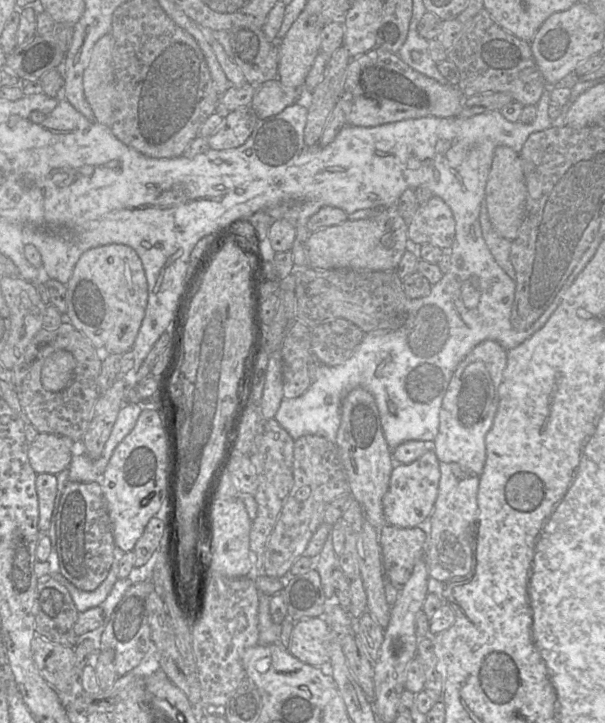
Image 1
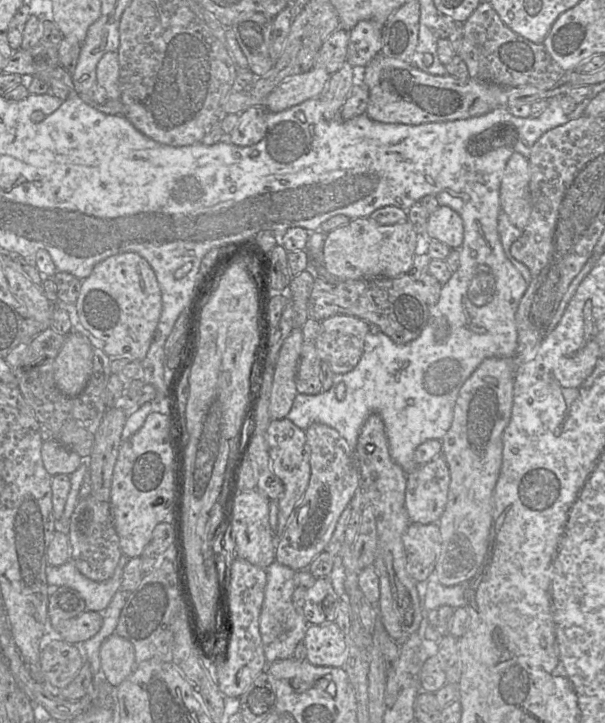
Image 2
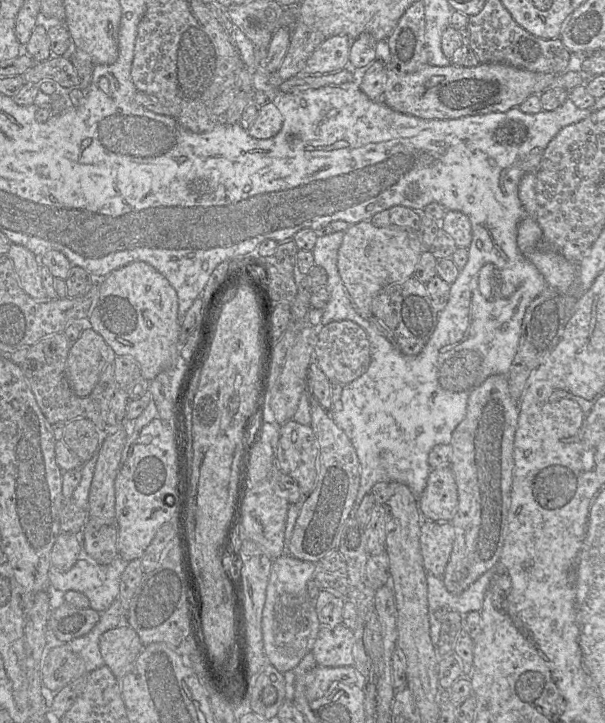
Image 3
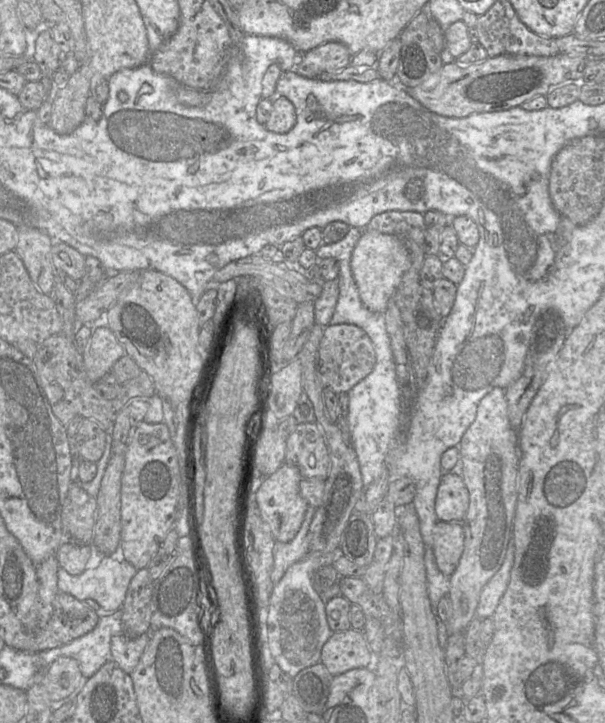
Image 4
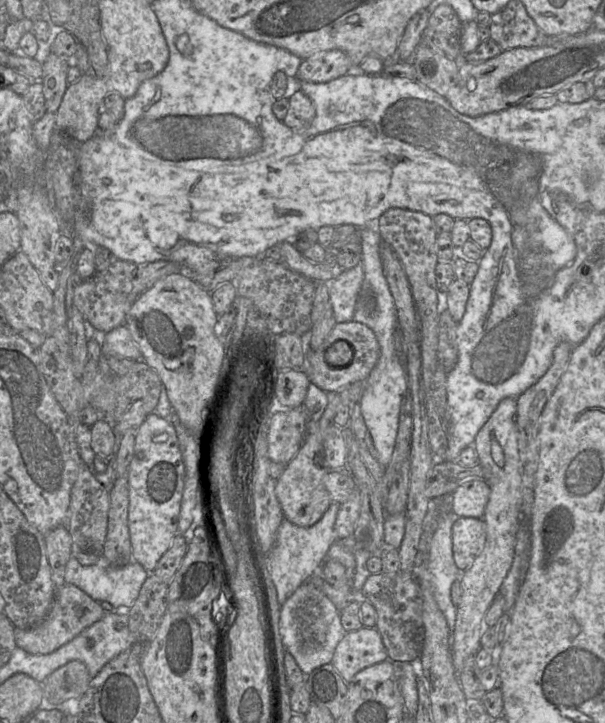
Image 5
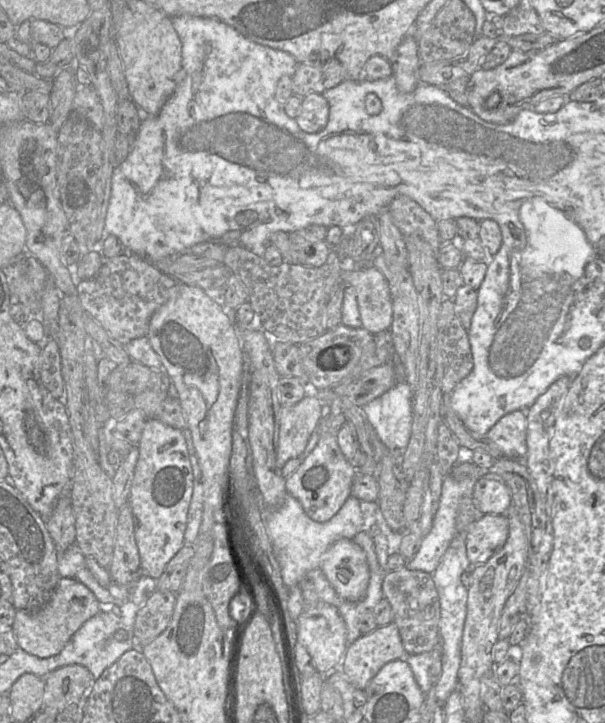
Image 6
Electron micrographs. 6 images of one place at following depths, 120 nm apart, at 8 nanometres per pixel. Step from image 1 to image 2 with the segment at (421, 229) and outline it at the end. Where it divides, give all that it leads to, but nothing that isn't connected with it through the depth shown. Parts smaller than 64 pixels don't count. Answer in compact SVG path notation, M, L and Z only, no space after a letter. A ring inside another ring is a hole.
M439 206L428 217L425 238L440 241L451 249L460 248L464 238L461 216L448 206Z

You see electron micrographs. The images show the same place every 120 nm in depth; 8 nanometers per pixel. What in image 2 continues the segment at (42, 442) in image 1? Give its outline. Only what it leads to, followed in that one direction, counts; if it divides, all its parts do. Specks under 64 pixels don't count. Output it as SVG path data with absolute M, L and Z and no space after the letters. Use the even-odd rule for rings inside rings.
M57 439L43 442L41 457L45 469L51 476L58 474L71 475L83 462L76 452Z

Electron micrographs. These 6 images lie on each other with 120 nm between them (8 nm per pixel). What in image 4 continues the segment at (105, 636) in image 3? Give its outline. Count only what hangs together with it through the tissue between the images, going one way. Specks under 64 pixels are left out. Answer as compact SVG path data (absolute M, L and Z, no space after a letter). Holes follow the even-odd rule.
M146 633L136 638L129 638L124 634L115 635L110 641L110 661L114 661L124 672L131 674L148 642L149 635Z

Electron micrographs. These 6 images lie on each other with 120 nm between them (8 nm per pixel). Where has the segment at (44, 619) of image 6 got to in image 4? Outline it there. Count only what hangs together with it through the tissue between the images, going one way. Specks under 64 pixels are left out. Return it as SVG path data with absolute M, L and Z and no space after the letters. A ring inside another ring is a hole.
M59 593L46 625L34 636L27 652L65 645L91 631L99 621L95 610L67 593Z

